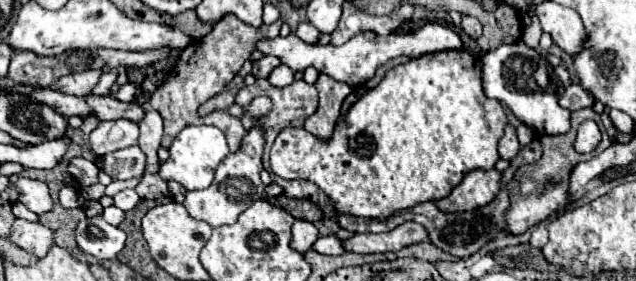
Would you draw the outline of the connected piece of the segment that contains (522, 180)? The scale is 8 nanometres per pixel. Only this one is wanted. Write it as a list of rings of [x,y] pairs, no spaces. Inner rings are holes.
[[[588,107],[570,114],[570,130],[566,134],[556,134],[556,136],[550,136],[550,134],[542,134],[540,136],[540,144],[542,144],[542,158],[534,164],[528,164],[528,166],[522,166],[514,180],[508,184],[510,188],[510,208],[508,208],[508,230],[512,234],[522,234],[526,230],[530,230],[532,226],[544,222],[546,218],[562,212],[568,204],[570,204],[570,174],[574,170],[574,166],[582,160],[590,160],[612,144],[610,136],[606,134],[603,123],[600,119],[597,119],[597,124],[602,131],[602,139],[597,148],[588,154],[578,154],[574,150],[574,138],[576,138],[578,126],[584,122],[584,120],[594,119],[600,117],[598,114]]]

